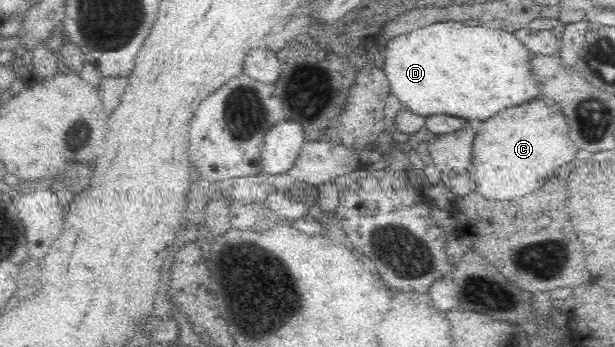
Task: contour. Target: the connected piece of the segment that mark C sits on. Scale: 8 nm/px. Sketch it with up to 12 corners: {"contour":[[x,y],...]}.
{"contour":[[536,98],[483,121],[471,193],[538,189],[576,155],[560,106]]}

